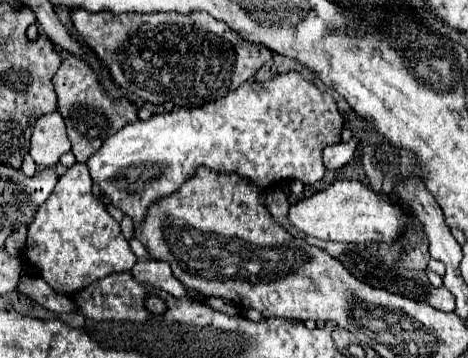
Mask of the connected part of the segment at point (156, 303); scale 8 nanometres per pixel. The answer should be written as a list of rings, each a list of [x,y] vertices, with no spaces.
[[[148,295],[148,297],[146,297],[146,309],[148,309],[150,313],[158,315],[158,313],[164,313],[164,311],[166,311],[166,303],[164,303],[160,297],[156,297],[156,295]]]

